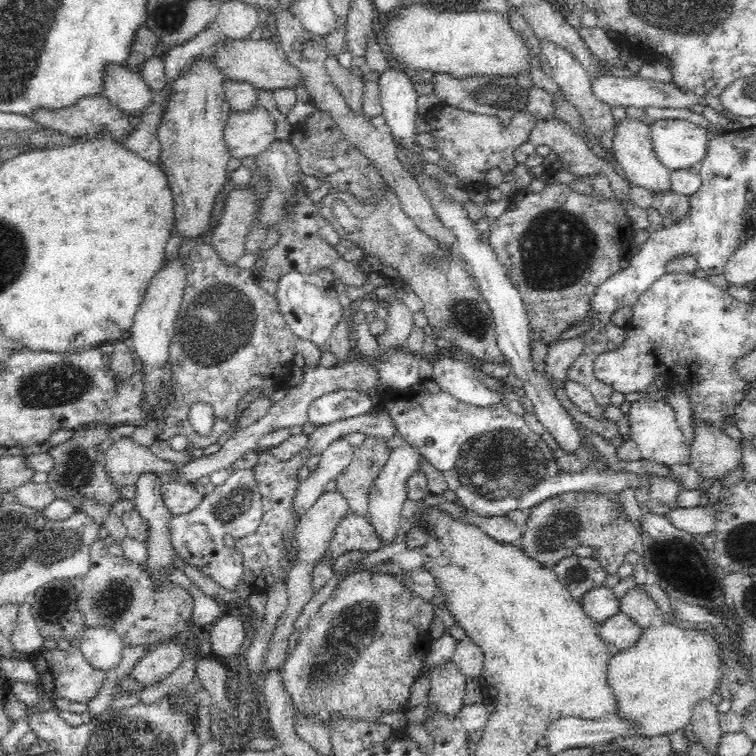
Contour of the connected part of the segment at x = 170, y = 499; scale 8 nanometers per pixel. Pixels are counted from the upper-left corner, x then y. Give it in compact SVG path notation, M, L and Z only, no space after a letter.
M168 481L160 486L163 501L174 515L188 514L203 499L203 492L186 482Z

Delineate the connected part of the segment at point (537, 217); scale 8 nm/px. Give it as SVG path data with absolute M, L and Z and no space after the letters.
M560 161L560 166L548 166L545 171L548 182L544 181L543 190L515 192L507 210L500 217L491 220L487 243L521 296L531 340L541 340L550 345L570 326L583 322L588 316L589 300L596 289L623 270L620 262L632 244L635 231L626 216L627 211L617 200L604 197L604 194L584 181L564 182L564 178L560 178L560 174L572 174L567 162Z

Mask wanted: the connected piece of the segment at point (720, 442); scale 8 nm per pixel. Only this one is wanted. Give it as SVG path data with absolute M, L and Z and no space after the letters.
M692 422L694 440L689 456L689 466L700 478L723 479L732 470L742 466L742 449L736 439L710 425Z

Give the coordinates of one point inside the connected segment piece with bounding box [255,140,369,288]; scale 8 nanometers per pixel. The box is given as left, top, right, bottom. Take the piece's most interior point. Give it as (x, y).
(288, 208)

